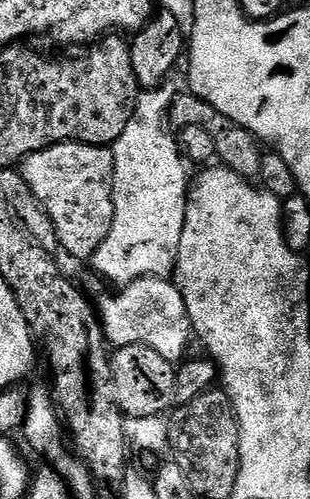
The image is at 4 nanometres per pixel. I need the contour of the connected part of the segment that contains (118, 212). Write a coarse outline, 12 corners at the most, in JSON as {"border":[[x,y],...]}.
{"border":[[173,81],[111,147],[117,285],[177,265],[191,190]]}

